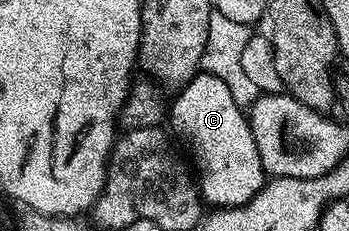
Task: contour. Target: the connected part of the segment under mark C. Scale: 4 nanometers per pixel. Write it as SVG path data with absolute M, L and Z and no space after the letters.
M199 71L178 90L178 97L171 103L169 117L174 127L189 141L200 169L197 171L198 188L202 200L214 208L233 208L249 202L265 185L267 174L259 159L254 133L250 129L246 112L236 103L227 83L219 77Z

